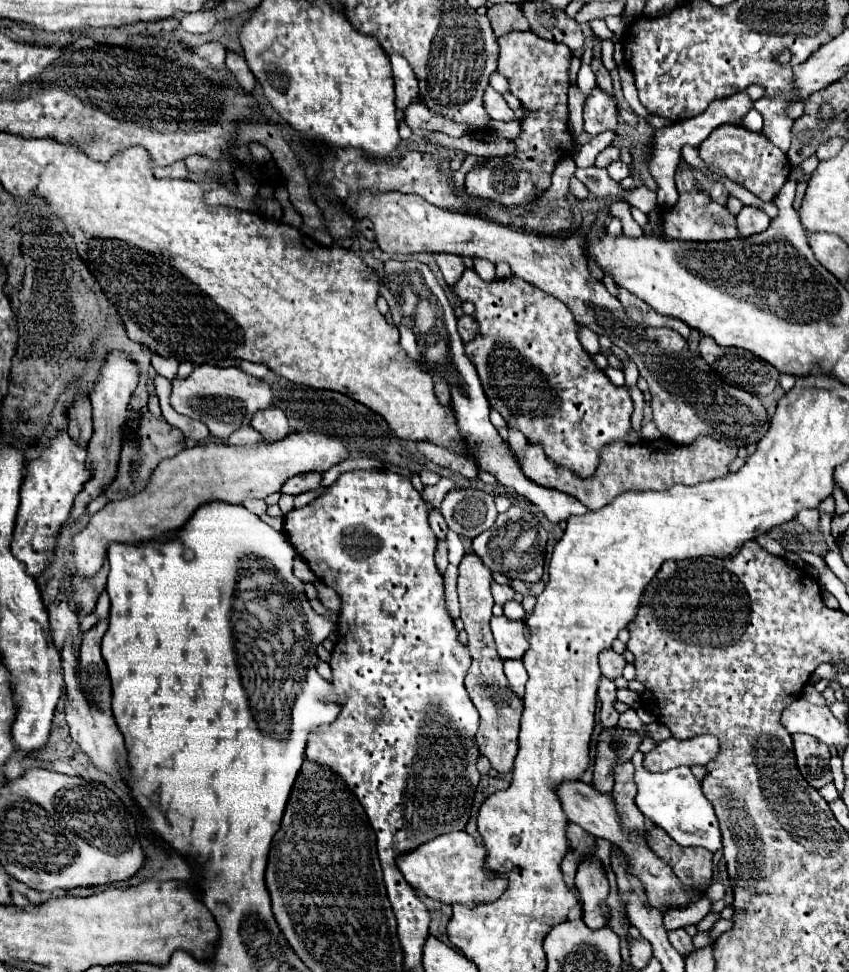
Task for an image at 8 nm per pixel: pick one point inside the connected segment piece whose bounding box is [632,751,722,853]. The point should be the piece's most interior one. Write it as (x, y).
(673, 800)

